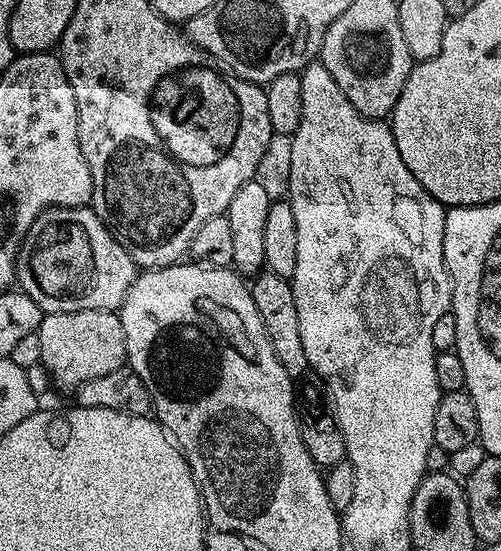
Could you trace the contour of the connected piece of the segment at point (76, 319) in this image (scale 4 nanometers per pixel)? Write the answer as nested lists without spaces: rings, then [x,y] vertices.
[[[112,310],[45,314],[36,334],[41,349],[40,365],[61,386],[81,387],[85,381],[115,372],[127,362],[121,316]]]

